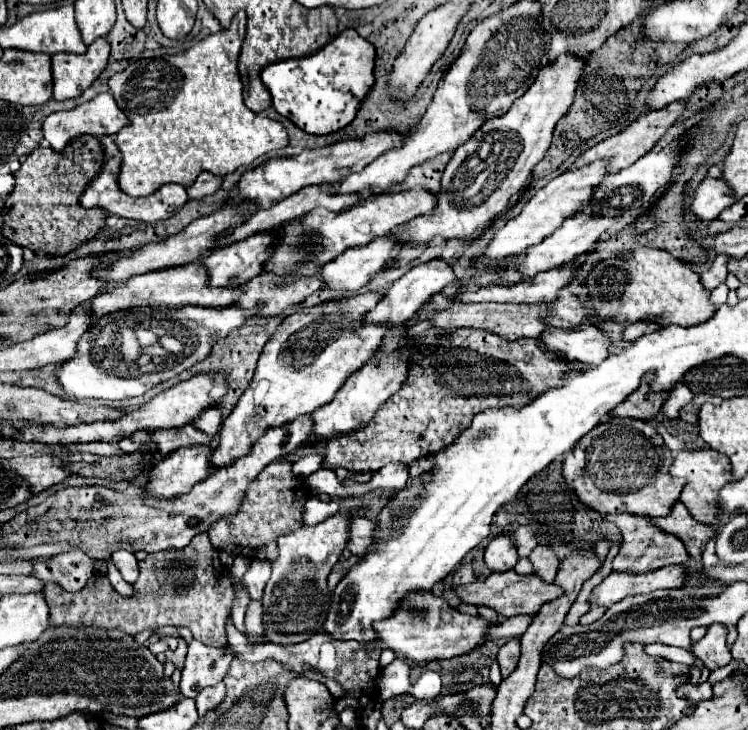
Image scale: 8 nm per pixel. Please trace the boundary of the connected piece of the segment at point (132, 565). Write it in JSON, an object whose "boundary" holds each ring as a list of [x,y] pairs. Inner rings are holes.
{"boundary":[[[115,551],[111,555],[111,561],[119,569],[119,573],[123,575],[123,579],[127,583],[135,583],[137,581],[139,565],[137,565],[137,559],[135,559],[135,555],[131,551]]]}

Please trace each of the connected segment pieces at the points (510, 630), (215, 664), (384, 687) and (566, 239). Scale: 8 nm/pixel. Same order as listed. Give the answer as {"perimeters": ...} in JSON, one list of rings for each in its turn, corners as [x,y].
{"perimeters":[[[[517,615],[515,619],[505,619],[497,625],[491,625],[491,631],[489,631],[489,641],[493,639],[499,639],[499,637],[519,637],[527,631],[527,627],[531,625],[533,617],[529,615]]],[[[193,639],[189,643],[189,653],[181,677],[183,697],[197,697],[201,689],[223,681],[231,661],[233,661],[233,651],[229,647],[215,649]]],[[[395,657],[393,663],[389,663],[377,679],[379,697],[385,701],[391,697],[399,697],[403,693],[409,693],[409,671],[411,671],[409,661]]],[[[575,215],[569,217],[553,235],[545,237],[539,245],[533,245],[527,249],[527,255],[523,257],[523,261],[517,265],[525,277],[535,277],[541,271],[549,271],[551,267],[561,267],[563,263],[573,261],[577,255],[587,253],[597,241],[607,239],[607,233],[619,223],[621,217],[597,217],[597,215]]]]}

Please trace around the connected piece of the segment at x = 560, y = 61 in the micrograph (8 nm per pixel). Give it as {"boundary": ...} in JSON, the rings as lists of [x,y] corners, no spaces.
{"boundary":[[[559,55],[553,63],[543,67],[543,71],[539,71],[535,83],[527,89],[527,93],[523,97],[519,97],[503,117],[487,119],[487,123],[483,123],[483,127],[479,131],[475,131],[475,135],[467,143],[463,143],[455,149],[451,161],[447,163],[447,167],[443,171],[439,203],[433,209],[433,213],[415,217],[407,225],[397,227],[391,235],[395,235],[401,243],[417,245],[417,243],[429,243],[437,235],[441,235],[443,239],[455,239],[455,237],[457,239],[473,239],[475,233],[485,229],[507,207],[509,199],[521,191],[521,187],[529,179],[531,171],[535,169],[535,165],[545,157],[545,153],[551,145],[551,135],[553,135],[557,121],[569,111],[569,107],[573,103],[575,89],[581,79],[585,63],[587,63],[587,57]]]}

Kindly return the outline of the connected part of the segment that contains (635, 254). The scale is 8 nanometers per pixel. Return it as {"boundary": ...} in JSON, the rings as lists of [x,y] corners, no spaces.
{"boundary":[[[637,247],[629,251],[631,259],[609,259],[599,263],[589,275],[589,305],[601,319],[615,321],[653,321],[657,325],[699,325],[713,317],[715,305],[709,301],[711,291],[701,285],[699,273],[687,263],[661,249]]]}

